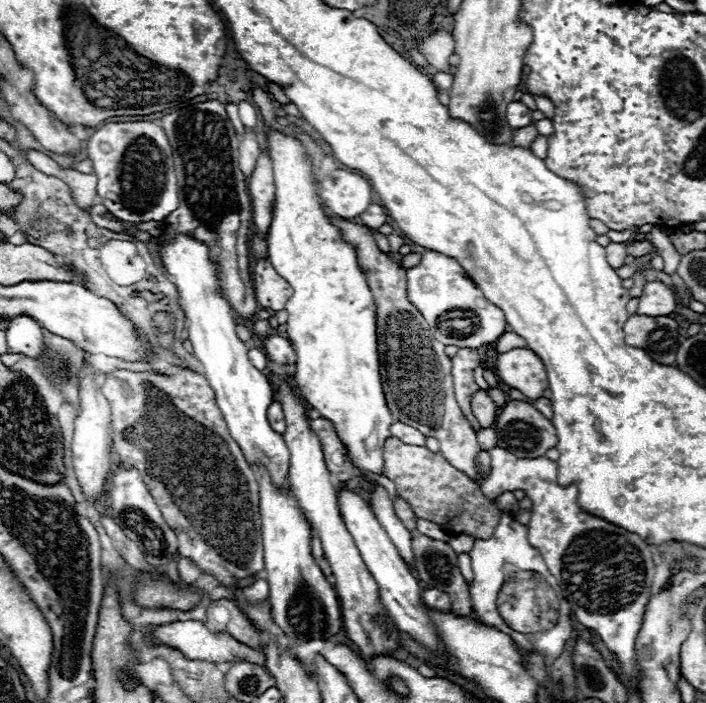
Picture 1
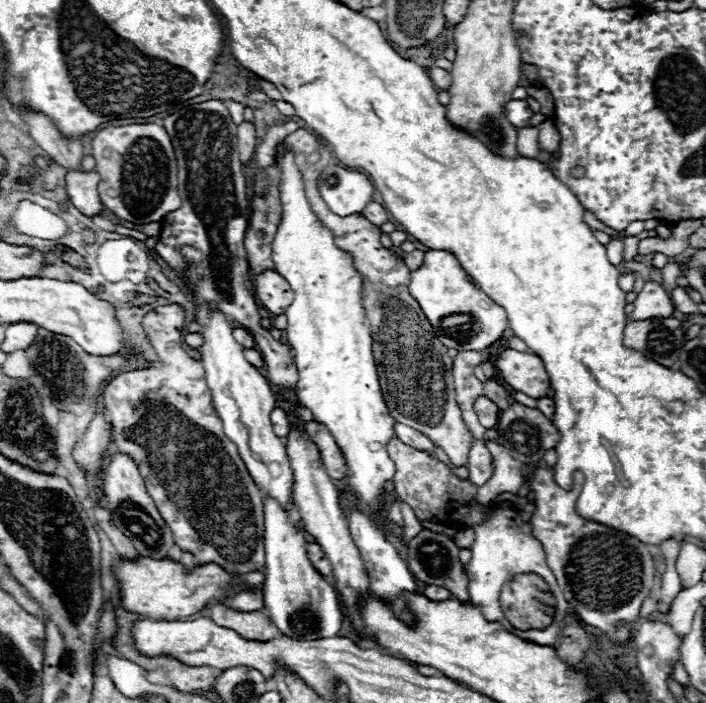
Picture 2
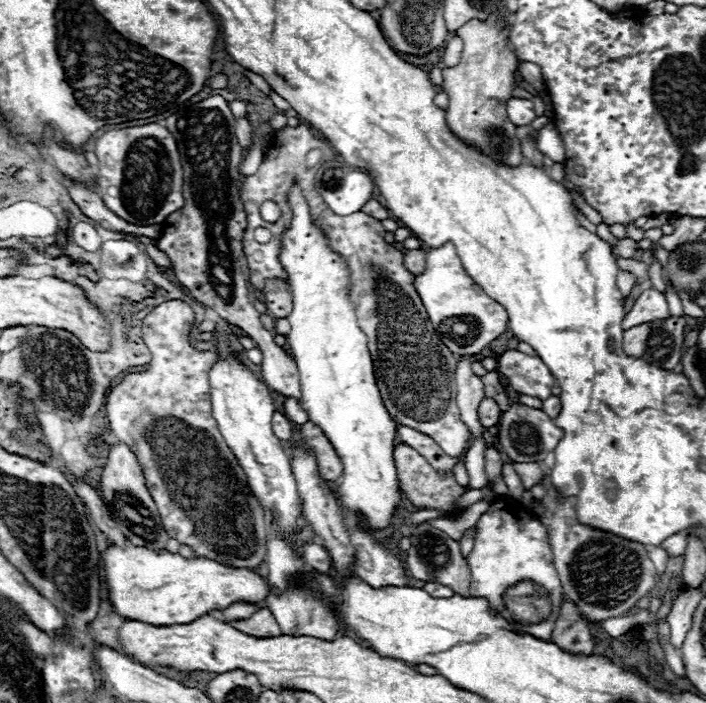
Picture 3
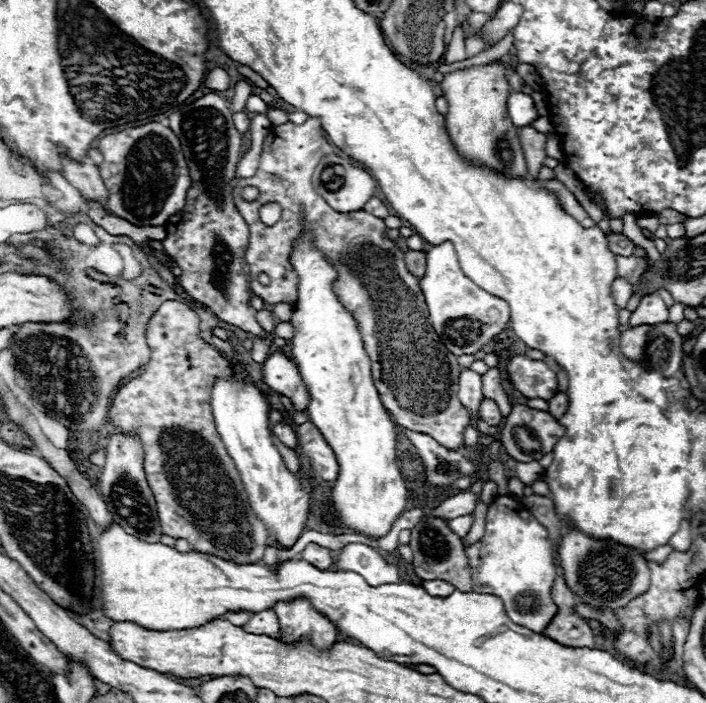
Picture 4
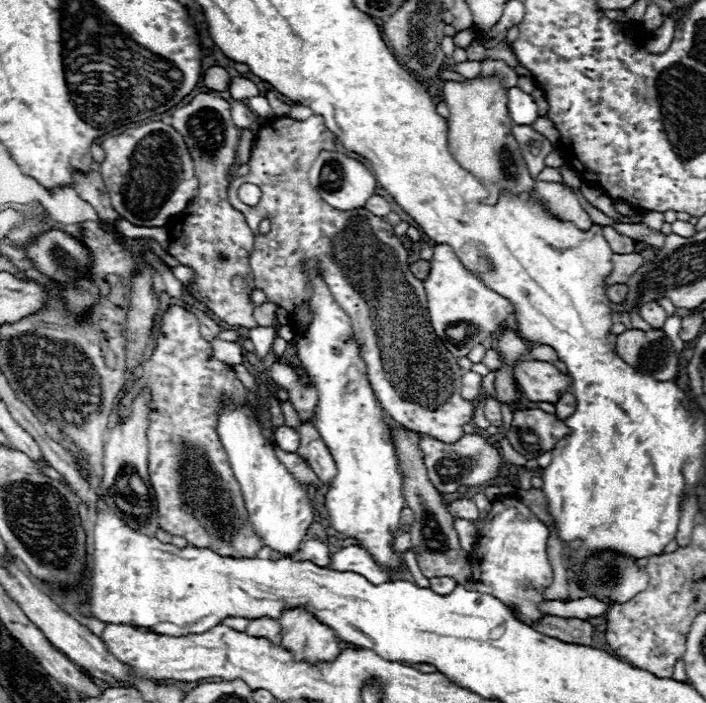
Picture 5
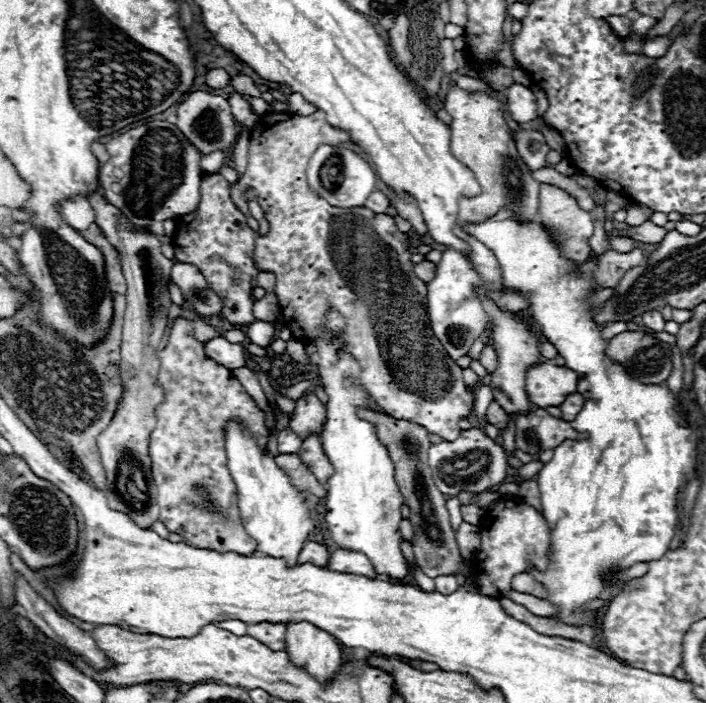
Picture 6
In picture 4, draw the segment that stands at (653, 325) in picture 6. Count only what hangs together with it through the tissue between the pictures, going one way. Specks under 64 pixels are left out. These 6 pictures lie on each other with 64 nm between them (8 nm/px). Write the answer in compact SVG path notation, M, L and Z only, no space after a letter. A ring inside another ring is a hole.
M650 294L644 296L640 300L640 306L636 312L632 312L630 316L630 326L638 326L638 324L660 324L668 320L668 308L662 302L662 298L658 294Z

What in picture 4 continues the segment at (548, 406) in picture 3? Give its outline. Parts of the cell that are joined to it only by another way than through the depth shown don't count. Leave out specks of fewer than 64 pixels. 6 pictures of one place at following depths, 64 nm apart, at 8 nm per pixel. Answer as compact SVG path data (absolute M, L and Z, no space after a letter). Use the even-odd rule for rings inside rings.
M564 392L556 394L554 398L548 400L548 404L550 404L550 414L554 418L562 418L566 414L566 408L568 408L568 394L564 394Z

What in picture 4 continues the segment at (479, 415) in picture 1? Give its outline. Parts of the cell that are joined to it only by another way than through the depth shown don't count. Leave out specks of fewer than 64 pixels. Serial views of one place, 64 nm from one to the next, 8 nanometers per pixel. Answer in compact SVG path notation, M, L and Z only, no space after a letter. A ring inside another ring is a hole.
M484 398L482 404L480 404L480 418L484 422L488 422L490 426L498 426L502 422L502 416L500 416L500 410L498 410L498 404L490 398Z

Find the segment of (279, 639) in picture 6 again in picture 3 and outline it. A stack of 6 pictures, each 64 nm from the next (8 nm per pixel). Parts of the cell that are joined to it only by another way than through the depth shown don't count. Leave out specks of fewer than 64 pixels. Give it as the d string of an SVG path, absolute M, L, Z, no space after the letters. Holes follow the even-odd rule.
M260 608L248 620L234 622L234 628L238 628L240 632L246 632L250 636L258 636L258 638L274 638L280 634L278 622L274 620L274 616L268 608Z

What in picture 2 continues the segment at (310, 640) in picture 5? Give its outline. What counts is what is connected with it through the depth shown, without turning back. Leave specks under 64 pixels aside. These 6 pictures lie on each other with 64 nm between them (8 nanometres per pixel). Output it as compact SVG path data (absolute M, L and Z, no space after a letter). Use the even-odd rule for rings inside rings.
M274 498L264 500L264 526L264 608L268 616L282 634L296 640L318 640L336 636L344 618L340 612L338 594L310 564L304 546L304 532L290 522L288 512L284 512Z

